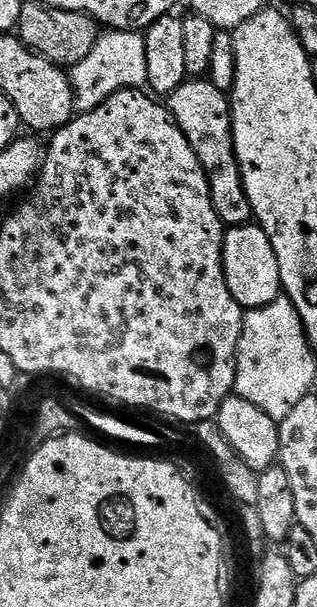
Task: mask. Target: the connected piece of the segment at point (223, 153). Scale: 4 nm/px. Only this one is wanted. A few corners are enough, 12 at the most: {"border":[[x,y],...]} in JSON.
{"border":[[188,78],[166,105],[206,172],[225,228],[249,225],[232,104]]}

